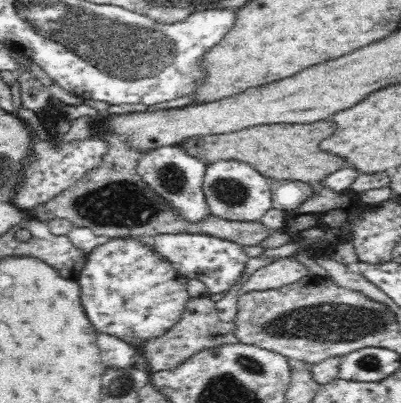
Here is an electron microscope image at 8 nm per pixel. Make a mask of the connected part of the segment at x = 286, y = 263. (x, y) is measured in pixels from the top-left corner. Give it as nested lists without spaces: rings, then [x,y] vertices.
[[[282,257],[254,271],[240,287],[239,295],[248,291],[264,291],[294,283],[310,276],[310,271],[295,257]]]

